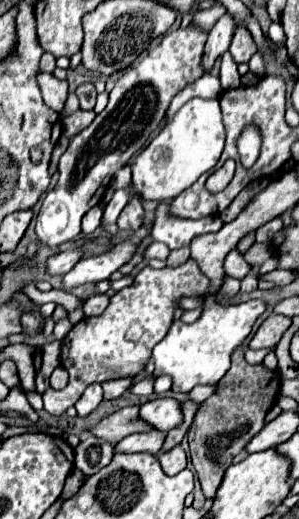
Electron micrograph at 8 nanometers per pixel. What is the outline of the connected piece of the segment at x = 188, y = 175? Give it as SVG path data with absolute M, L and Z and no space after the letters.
M191 98L179 108L179 112L159 132L159 136L153 138L151 144L133 158L131 186L115 190L109 204L103 208L103 222L113 224L133 194L155 202L177 198L183 190L193 186L201 174L209 172L217 164L223 146L225 128L221 122L219 98Z

